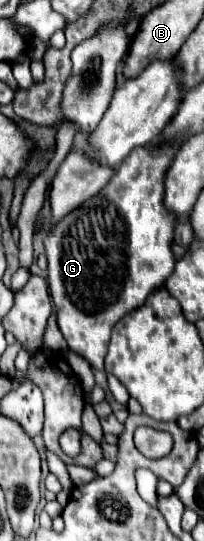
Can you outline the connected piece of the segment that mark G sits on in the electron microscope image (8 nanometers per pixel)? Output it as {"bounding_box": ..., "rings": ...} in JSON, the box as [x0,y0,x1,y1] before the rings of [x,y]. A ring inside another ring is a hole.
{"bounding_box":[44,146,178,370],"rings":[[[158,146],[132,150],[132,154],[116,168],[112,180],[94,198],[86,200],[74,212],[64,216],[56,226],[52,226],[44,240],[48,256],[50,296],[56,308],[60,332],[68,342],[68,348],[86,358],[96,370],[104,370],[104,356],[112,326],[124,318],[124,314],[140,308],[144,298],[148,298],[152,290],[164,286],[168,274],[174,270],[174,256],[170,250],[170,242],[174,238],[174,216],[168,214],[168,210],[162,206],[162,180],[174,150],[178,150],[178,146],[170,146],[168,150]]]}

